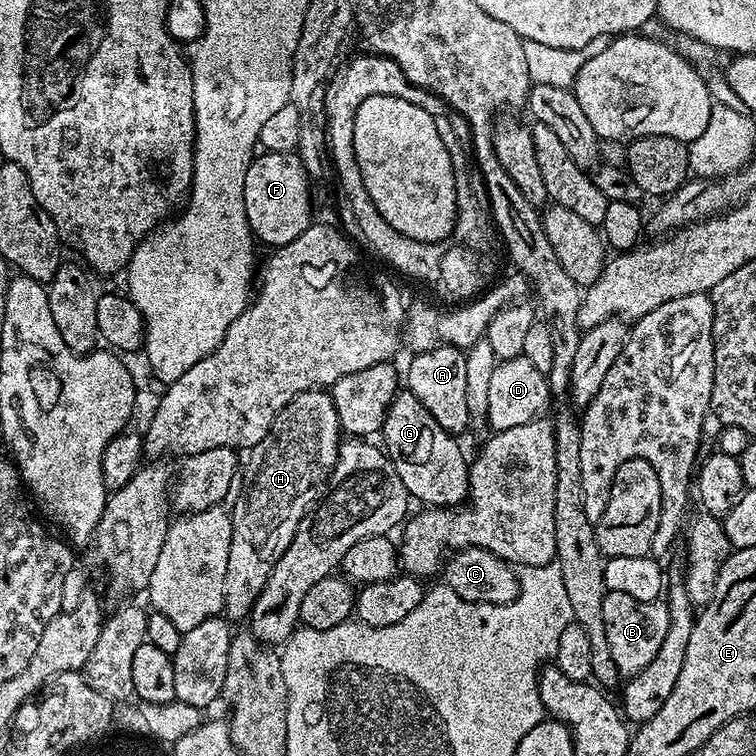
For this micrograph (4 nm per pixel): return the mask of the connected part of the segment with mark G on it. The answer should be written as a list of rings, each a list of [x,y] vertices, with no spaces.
[[[397,392],[384,419],[383,436],[383,451],[392,461],[398,478],[402,478],[402,486],[406,486],[409,497],[416,499],[417,496],[421,505],[433,508],[450,508],[467,501],[469,461],[464,460],[464,452],[456,441],[459,439],[434,422],[434,414],[418,402],[413,392]]]

